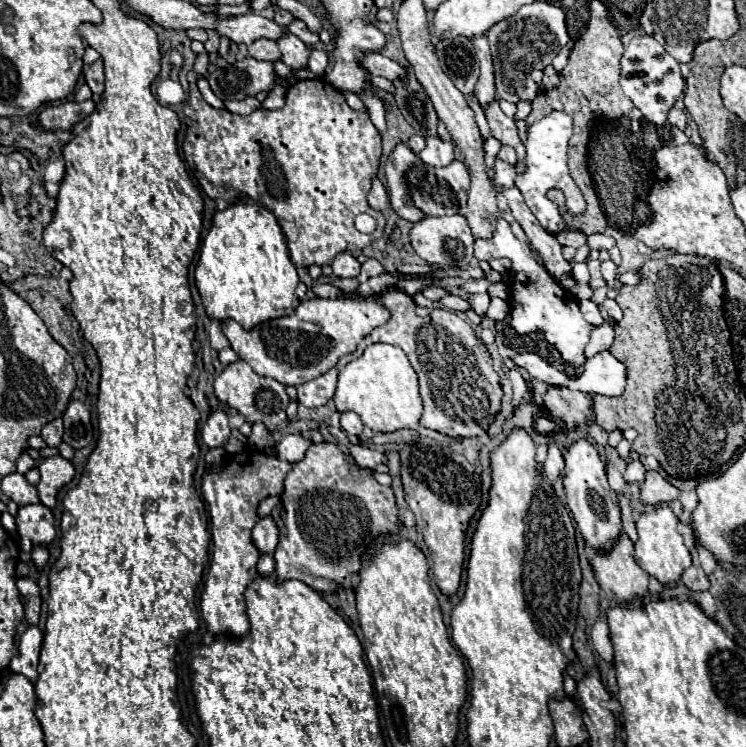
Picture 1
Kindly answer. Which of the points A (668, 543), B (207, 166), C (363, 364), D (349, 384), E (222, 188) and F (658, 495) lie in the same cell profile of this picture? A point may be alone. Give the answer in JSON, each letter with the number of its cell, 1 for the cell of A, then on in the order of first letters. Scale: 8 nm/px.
{"A":1,"B":2,"C":3,"D":3,"E":2,"F":4}

